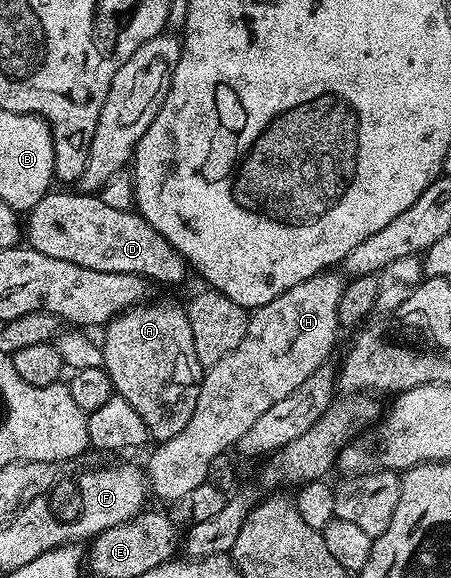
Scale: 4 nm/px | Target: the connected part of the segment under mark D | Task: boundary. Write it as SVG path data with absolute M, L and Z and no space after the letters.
M50 192L28 211L23 230L32 249L43 252L43 256L55 256L55 260L79 264L79 268L91 268L91 272L140 274L146 280L154 278L169 286L184 280L185 257L145 218L132 209L120 210L104 202L96 193L76 193Z

